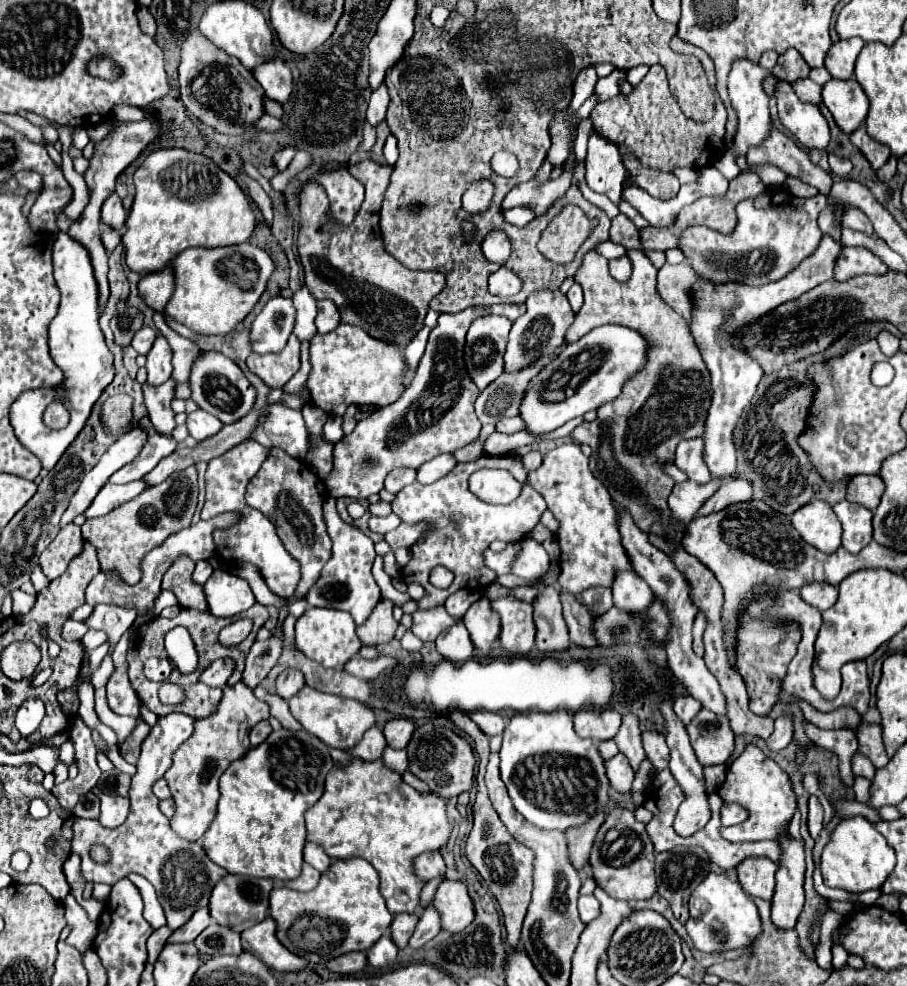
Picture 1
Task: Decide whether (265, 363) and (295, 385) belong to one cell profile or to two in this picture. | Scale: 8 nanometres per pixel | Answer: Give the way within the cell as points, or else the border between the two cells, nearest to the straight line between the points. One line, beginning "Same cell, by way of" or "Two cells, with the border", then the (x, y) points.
Two cells, with the border (281, 389), (301, 368), (302, 344)

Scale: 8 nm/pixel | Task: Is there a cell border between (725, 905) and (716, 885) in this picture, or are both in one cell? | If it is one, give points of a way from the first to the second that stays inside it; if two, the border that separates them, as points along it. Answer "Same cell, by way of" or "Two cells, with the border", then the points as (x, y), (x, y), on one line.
Same cell, by way of (719, 895)

